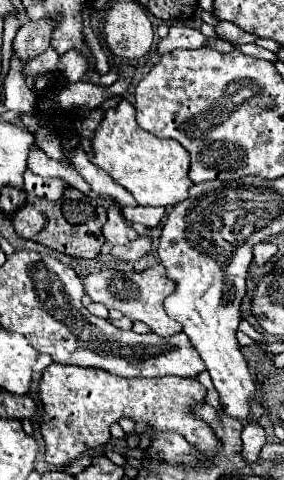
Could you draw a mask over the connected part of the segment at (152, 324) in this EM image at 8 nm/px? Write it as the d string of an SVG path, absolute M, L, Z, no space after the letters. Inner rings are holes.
M157 263L155 267L149 267L141 273L135 273L135 271L123 273L123 271L115 271L115 269L101 269L95 273L87 273L83 277L83 285L85 285L85 293L93 301L103 303L107 309L121 311L131 321L143 321L153 333L157 333L161 337L169 337L179 331L177 321L167 317L167 313L163 309L165 297L169 297L169 293L173 291L173 281L167 279L165 267L161 263Z

